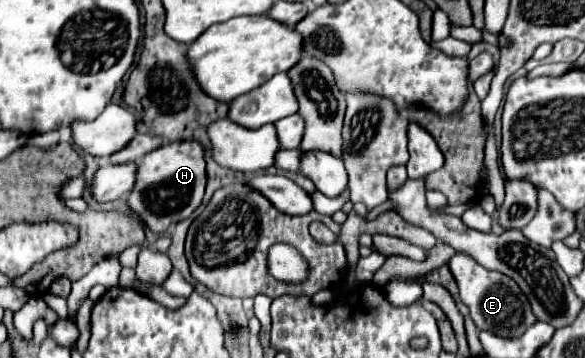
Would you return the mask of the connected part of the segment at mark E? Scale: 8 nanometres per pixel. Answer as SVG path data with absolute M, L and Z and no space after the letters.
M457 253L449 261L449 269L459 285L461 301L469 307L477 329L489 329L499 337L519 337L529 325L533 325L533 321L537 321L527 297L511 277L497 271L487 271L465 253Z

